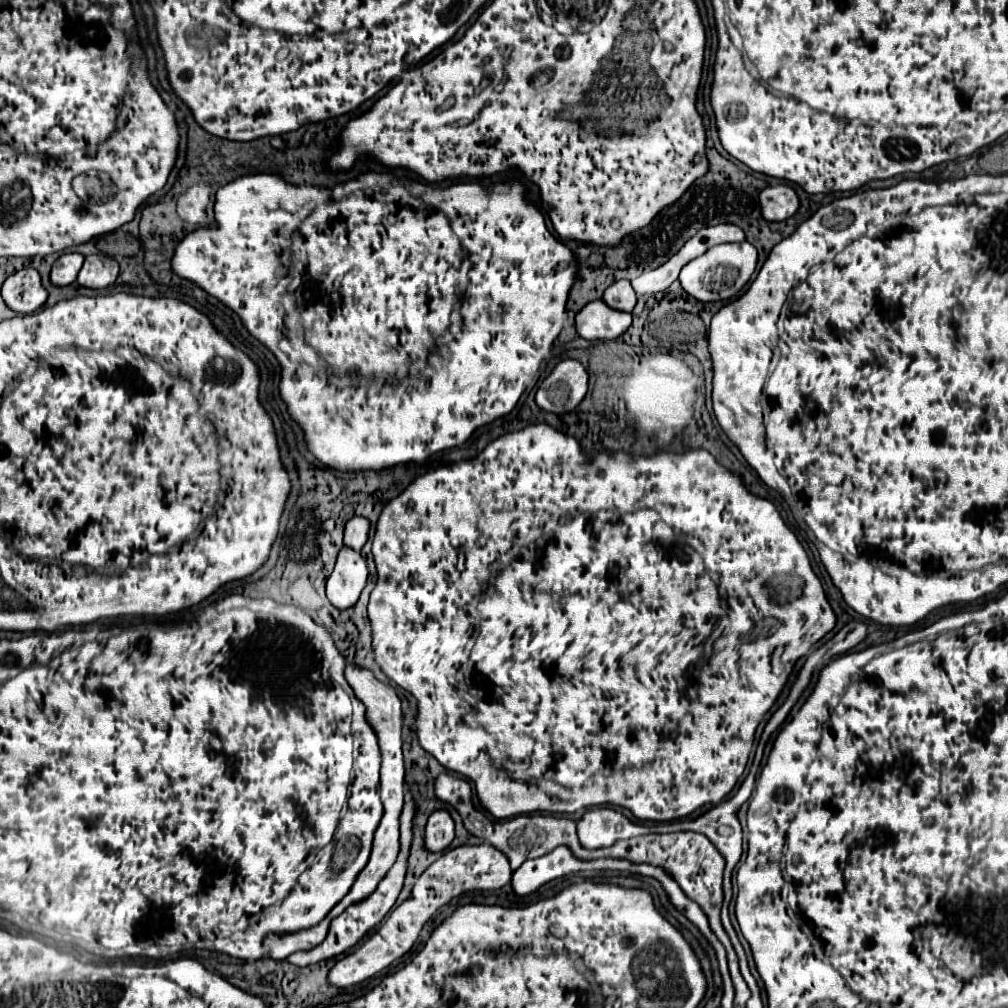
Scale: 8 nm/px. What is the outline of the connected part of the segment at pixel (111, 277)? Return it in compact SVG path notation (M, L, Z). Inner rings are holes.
M88 255L76 283L88 289L106 289L118 277L118 263L108 255Z

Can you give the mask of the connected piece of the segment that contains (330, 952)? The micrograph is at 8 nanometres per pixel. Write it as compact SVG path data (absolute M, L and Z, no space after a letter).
M406 789L406 797L404 797L402 817L400 817L400 831L402 831L402 851L400 851L400 857L396 861L396 865L388 871L388 875L380 881L378 889L368 897L364 899L362 903L354 903L352 907L348 907L342 915L338 915L332 923L330 923L330 931L324 939L322 945L314 947L312 951L300 951L300 953L294 953L288 957L290 963L298 965L298 967L306 967L306 965L314 965L314 963L320 963L324 959L330 959L330 957L336 957L336 955L342 955L346 953L348 949L352 949L370 929L374 929L384 917L386 913L394 907L398 895L400 895L400 889L402 889L402 883L404 883L404 877L406 877L406 865L408 865L408 853L410 853L410 843L412 843L412 817L414 817L414 801L410 797L410 791Z

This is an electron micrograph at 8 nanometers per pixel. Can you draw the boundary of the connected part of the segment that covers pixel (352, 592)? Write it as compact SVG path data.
M342 547L336 567L326 581L326 597L336 609L350 609L358 601L366 585L366 577L368 569L362 555L358 551Z

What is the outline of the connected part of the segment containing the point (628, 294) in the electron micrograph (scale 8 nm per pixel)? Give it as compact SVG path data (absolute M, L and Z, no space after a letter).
M616 281L604 291L604 303L618 311L632 311L636 305L636 293L630 281Z

